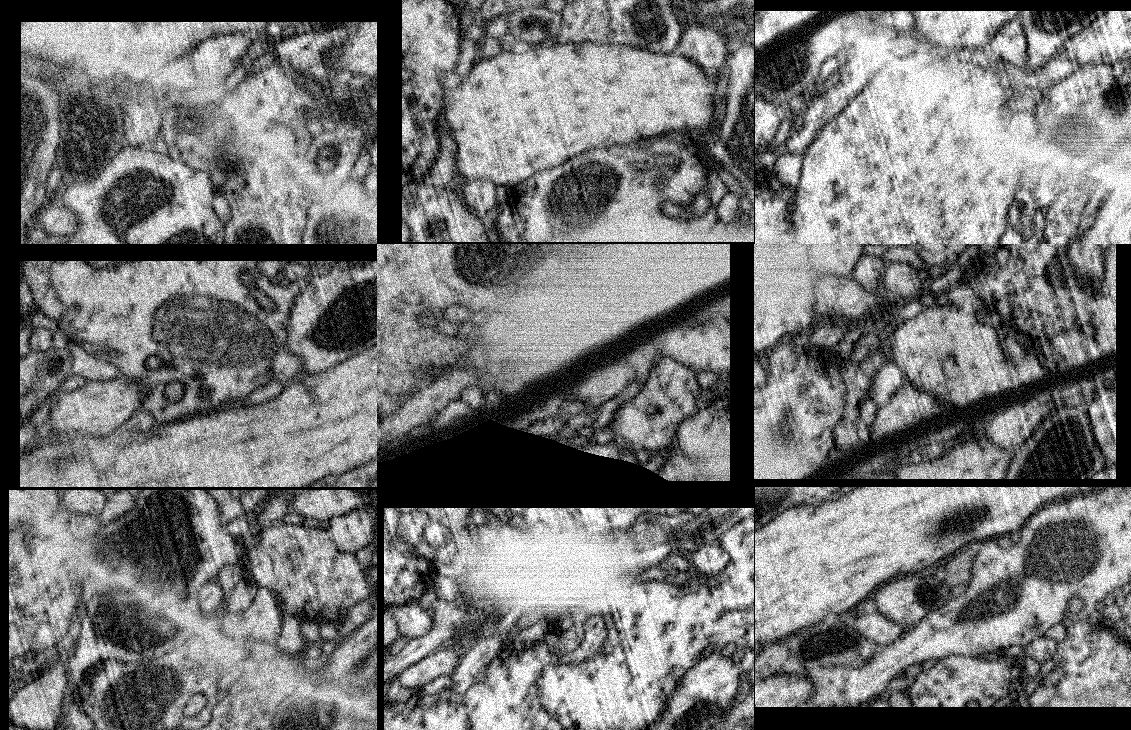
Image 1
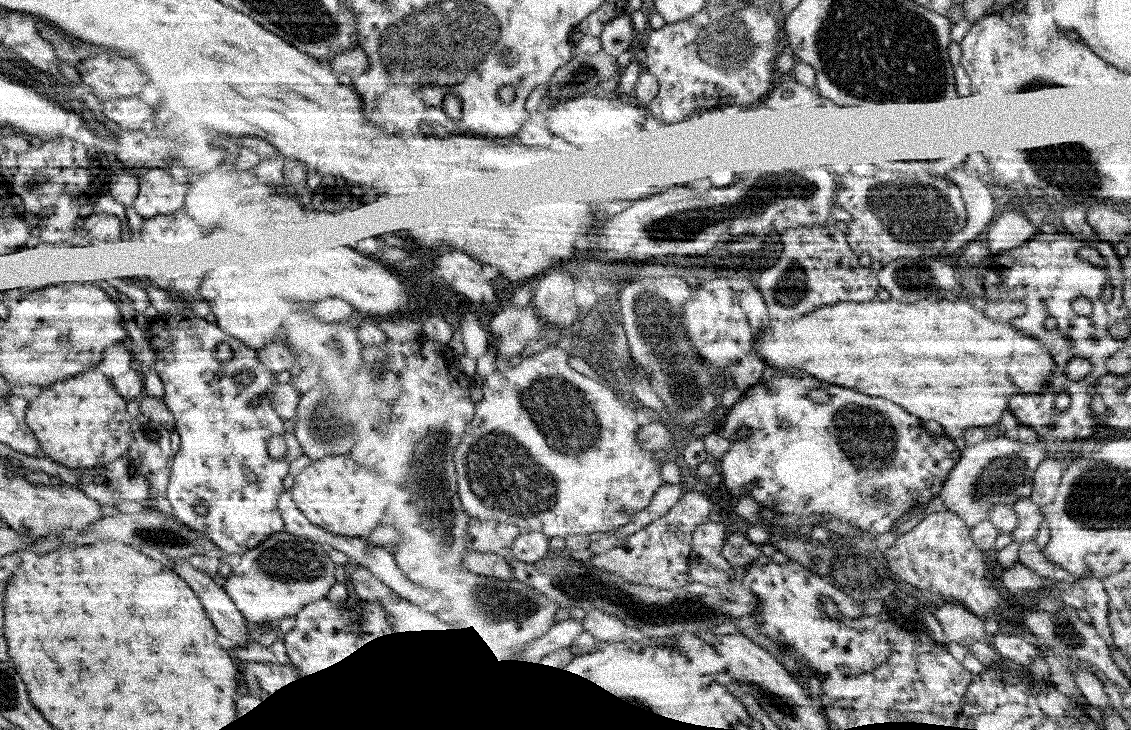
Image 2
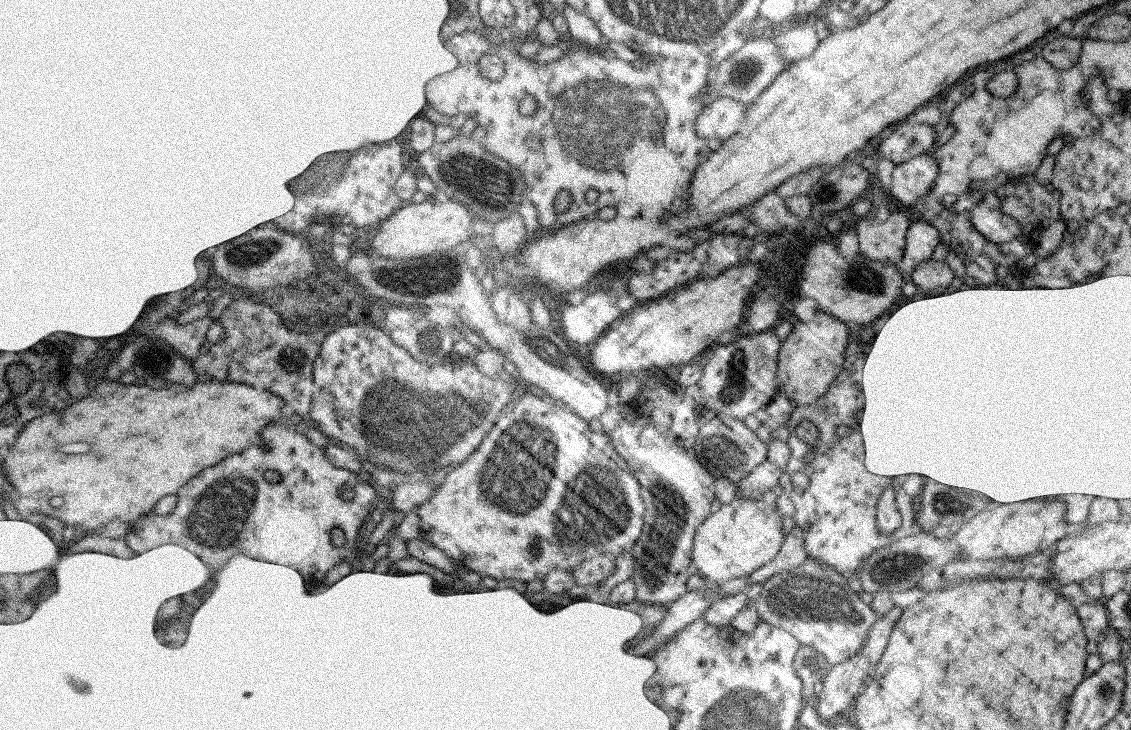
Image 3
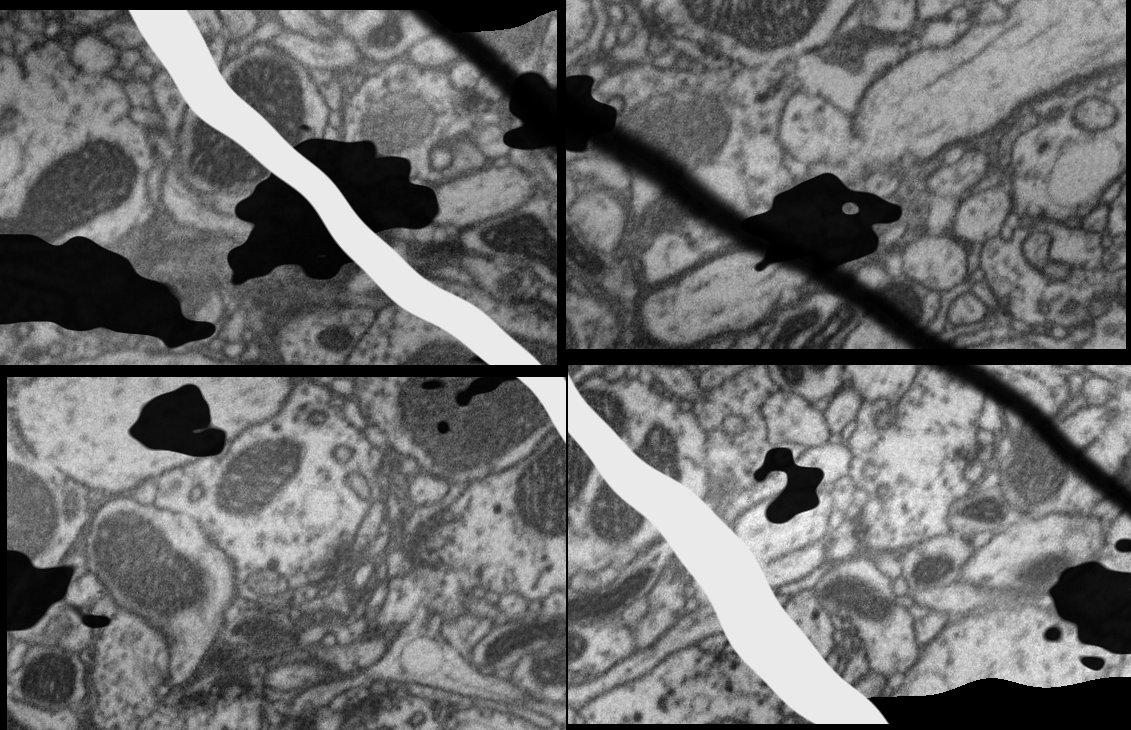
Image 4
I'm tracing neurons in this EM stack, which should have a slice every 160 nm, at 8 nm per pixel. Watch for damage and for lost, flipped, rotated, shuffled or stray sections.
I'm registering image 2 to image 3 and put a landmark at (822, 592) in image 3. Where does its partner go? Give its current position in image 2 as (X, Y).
(267, 563)

